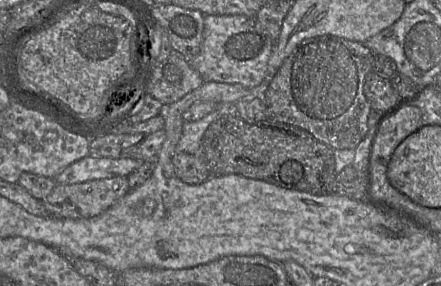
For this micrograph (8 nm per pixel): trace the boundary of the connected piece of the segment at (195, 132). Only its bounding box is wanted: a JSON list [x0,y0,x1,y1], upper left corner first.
[176,105,233,154]

